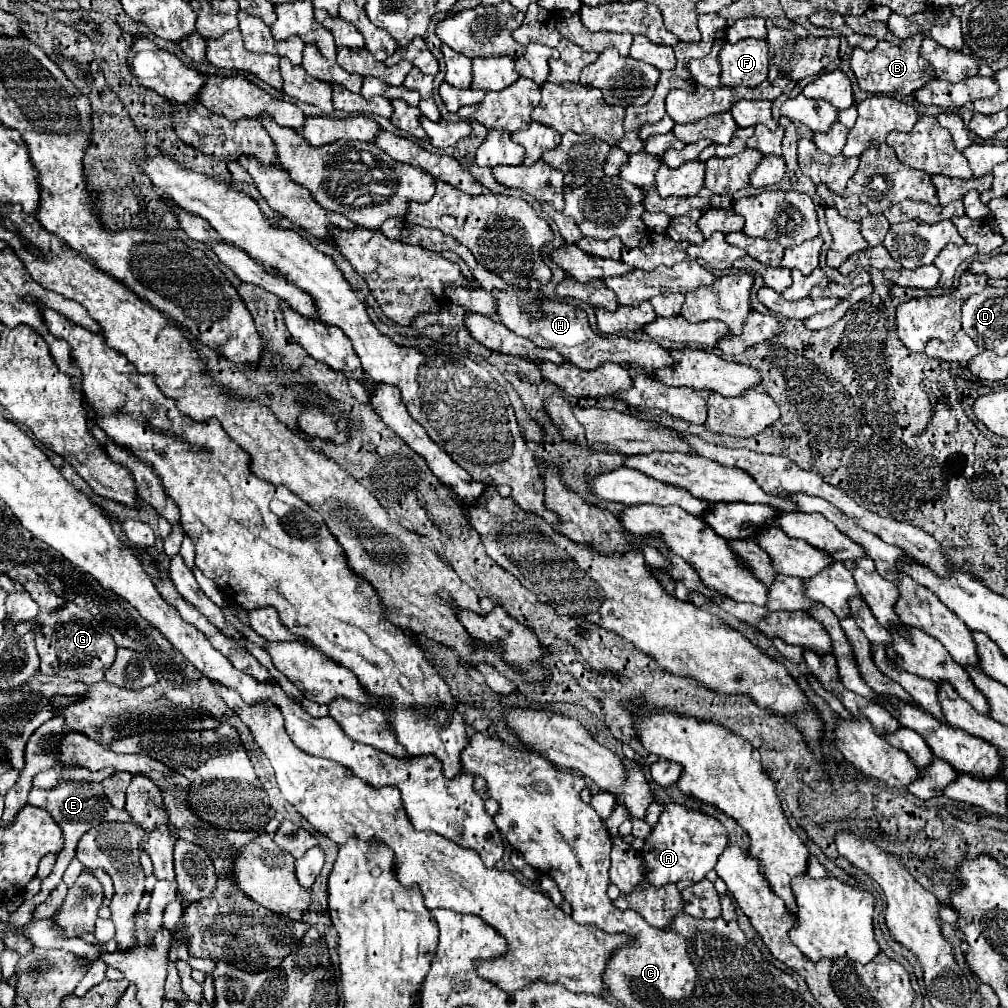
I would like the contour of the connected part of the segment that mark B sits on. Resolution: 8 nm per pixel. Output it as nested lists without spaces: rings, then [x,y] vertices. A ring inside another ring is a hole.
[[[922,35],[908,37],[900,41],[900,45],[890,45],[888,41],[880,41],[876,49],[870,53],[862,49],[854,49],[850,65],[856,75],[856,81],[862,91],[874,93],[874,95],[892,95],[892,97],[910,97],[914,91],[924,87],[930,79],[934,79],[934,69],[922,61],[918,49],[922,43]]]

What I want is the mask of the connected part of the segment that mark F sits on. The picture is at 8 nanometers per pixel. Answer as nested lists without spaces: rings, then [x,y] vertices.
[[[766,41],[724,43],[720,51],[722,83],[728,87],[756,87],[768,77],[768,45]]]

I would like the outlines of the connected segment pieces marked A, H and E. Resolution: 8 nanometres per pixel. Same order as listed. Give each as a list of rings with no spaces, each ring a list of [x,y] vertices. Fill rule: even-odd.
[[[678,803],[666,805],[658,825],[652,829],[642,849],[646,879],[658,887],[674,883],[680,891],[684,891],[686,887],[704,879],[706,873],[716,867],[718,853],[726,849],[726,837],[728,831],[716,817]]]
[[[494,289],[492,295],[498,299],[498,321],[506,325],[510,331],[514,331],[520,337],[530,339],[536,347],[546,347],[546,349],[556,349],[562,357],[566,357],[570,363],[578,365],[584,371],[592,371],[598,365],[604,363],[616,363],[616,365],[638,365],[644,367],[648,375],[656,375],[658,369],[662,367],[672,367],[676,361],[670,355],[668,349],[654,341],[632,341],[626,337],[600,337],[596,335],[590,325],[588,317],[582,309],[568,305],[568,303],[558,303],[546,299],[540,291],[524,289],[524,297],[508,291],[498,291]]]
[[[60,781],[56,787],[52,789],[38,789],[32,787],[30,795],[28,795],[28,803],[46,809],[54,821],[58,821],[58,825],[62,825],[64,831],[64,849],[57,854],[56,863],[52,869],[52,873],[41,883],[40,892],[34,897],[38,897],[42,903],[47,899],[50,893],[61,883],[63,874],[70,864],[80,837],[90,831],[92,827],[96,827],[102,821],[120,821],[120,823],[130,823],[130,815],[126,811],[120,811],[116,807],[112,807],[102,791],[100,783],[92,783],[92,781]]]

